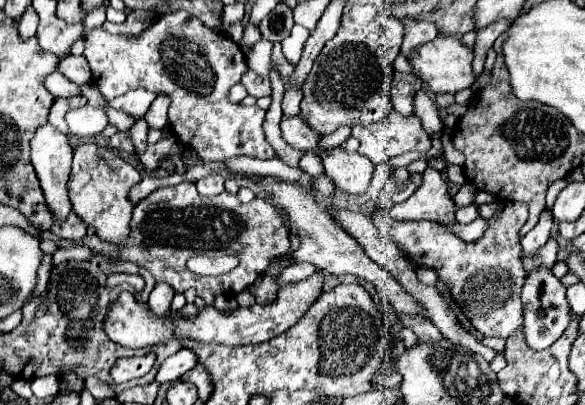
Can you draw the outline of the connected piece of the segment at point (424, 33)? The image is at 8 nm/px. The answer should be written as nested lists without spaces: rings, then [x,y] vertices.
[[[402,18],[404,22],[404,44],[402,44],[402,54],[410,58],[414,48],[420,44],[434,40],[438,36],[438,30],[432,22],[426,20],[414,20],[414,18]]]

